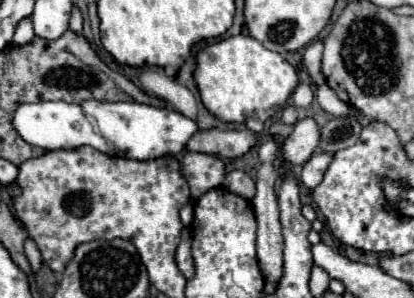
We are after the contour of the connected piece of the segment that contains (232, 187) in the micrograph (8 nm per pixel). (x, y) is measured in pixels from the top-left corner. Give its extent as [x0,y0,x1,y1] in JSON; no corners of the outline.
[225,169,255,201]

